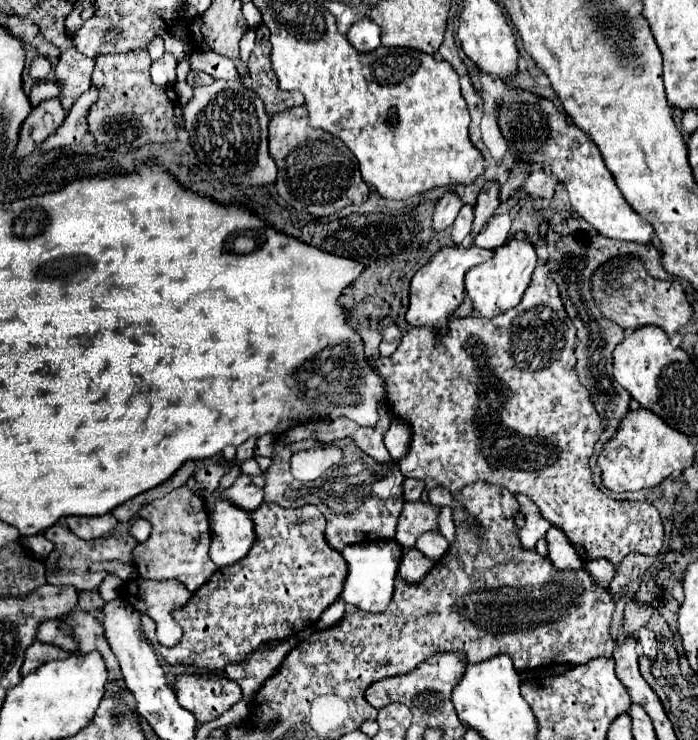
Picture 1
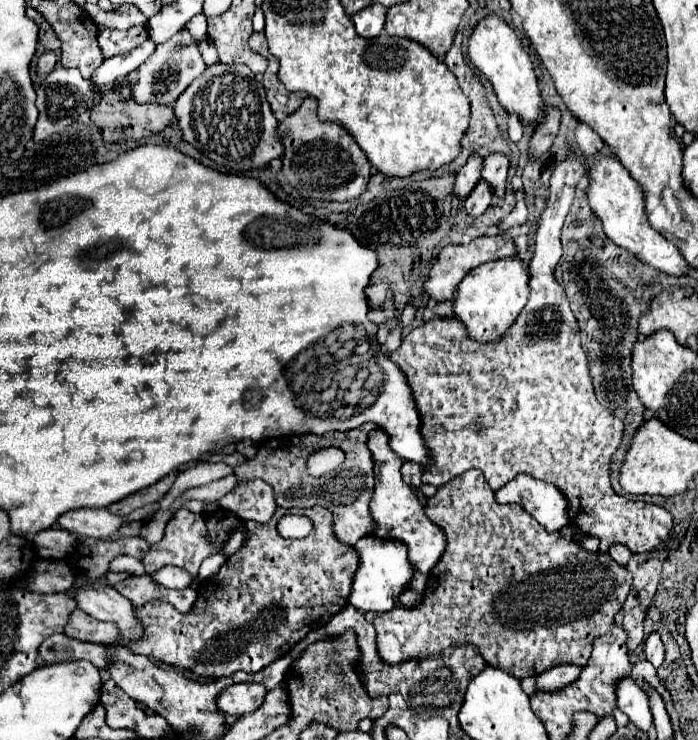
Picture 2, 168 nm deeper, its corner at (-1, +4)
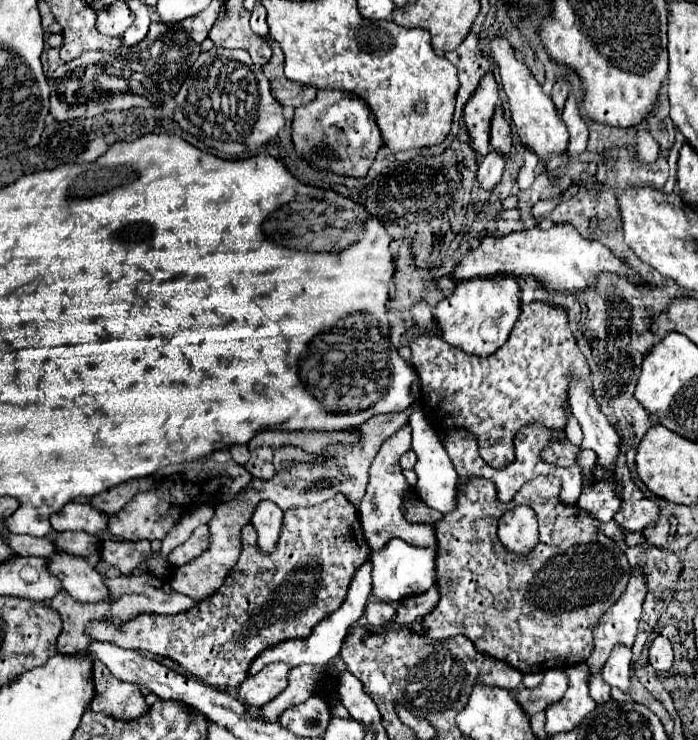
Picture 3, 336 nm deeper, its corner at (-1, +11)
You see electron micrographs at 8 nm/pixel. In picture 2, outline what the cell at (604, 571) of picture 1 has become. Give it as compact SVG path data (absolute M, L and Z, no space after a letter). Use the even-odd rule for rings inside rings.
M616 544L616 546L612 546L610 548L610 556L620 564L620 566L626 566L628 564L628 558L630 558L630 550L626 550L624 546L620 546L620 544Z

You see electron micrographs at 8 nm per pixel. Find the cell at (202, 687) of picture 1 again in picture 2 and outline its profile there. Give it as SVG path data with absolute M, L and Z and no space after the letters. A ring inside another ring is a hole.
M234 684L218 696L216 704L218 710L232 714L232 716L242 716L246 712L254 712L258 704L262 704L266 696L266 688L262 684Z

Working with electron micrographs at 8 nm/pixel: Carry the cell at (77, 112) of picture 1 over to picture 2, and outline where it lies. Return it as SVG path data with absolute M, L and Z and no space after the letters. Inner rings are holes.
M146 40L142 46L130 50L128 54L120 54L104 60L102 66L90 78L94 92L104 96L114 84L118 84L124 76L128 76L132 70L144 64L154 54L154 50L156 50L156 44L152 40Z

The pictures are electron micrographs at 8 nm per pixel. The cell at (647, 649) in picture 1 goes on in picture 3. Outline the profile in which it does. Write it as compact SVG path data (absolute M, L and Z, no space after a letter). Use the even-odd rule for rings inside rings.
M658 635L654 643L650 645L650 665L656 669L656 673L666 673L672 667L672 645L664 635Z

